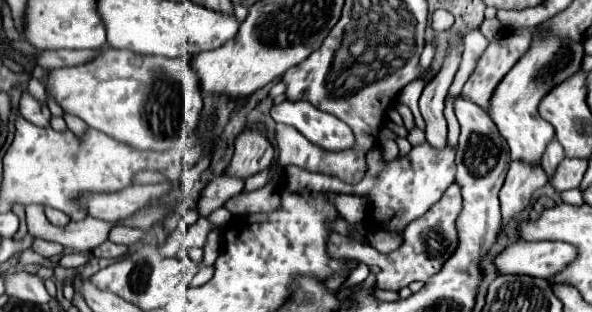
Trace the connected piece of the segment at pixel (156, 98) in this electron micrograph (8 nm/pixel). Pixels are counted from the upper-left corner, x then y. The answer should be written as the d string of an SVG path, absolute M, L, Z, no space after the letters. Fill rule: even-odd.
M103 47L97 59L83 63L81 67L47 71L43 83L63 111L135 149L173 149L183 135L197 127L199 113L203 109L199 79L191 67L189 55L169 59ZM163 83L167 83L169 89L173 87L171 95L163 91Z

